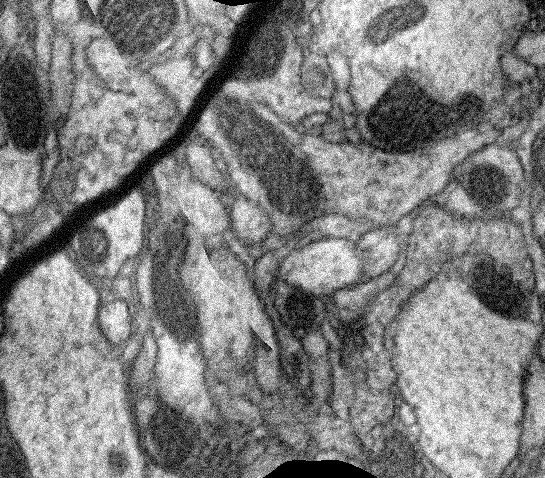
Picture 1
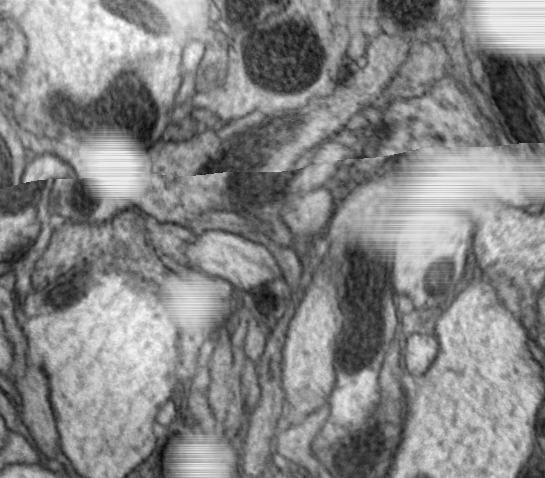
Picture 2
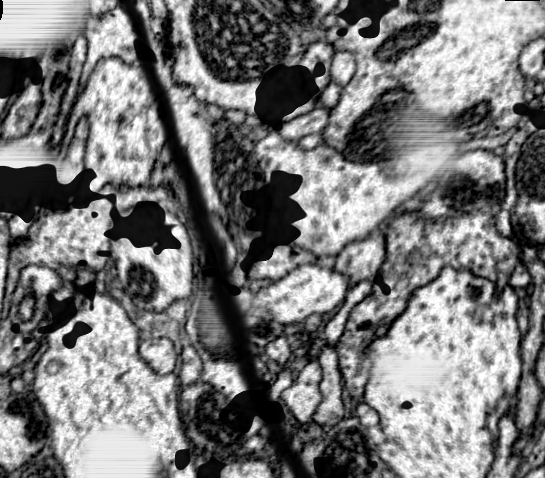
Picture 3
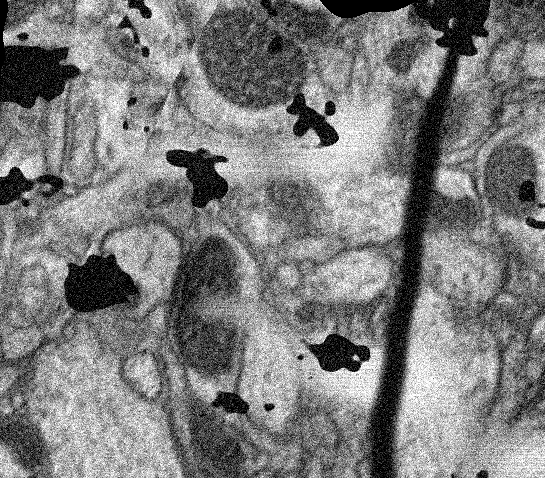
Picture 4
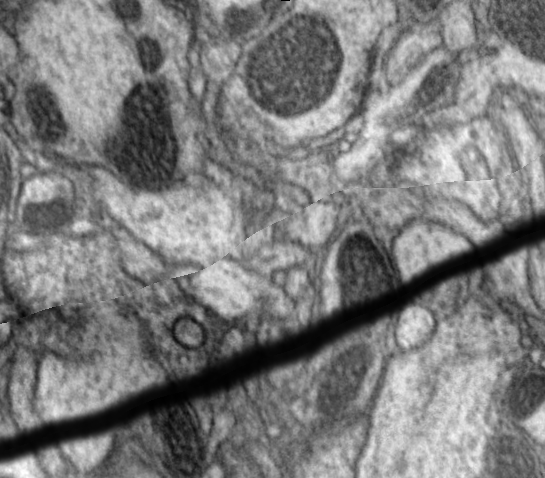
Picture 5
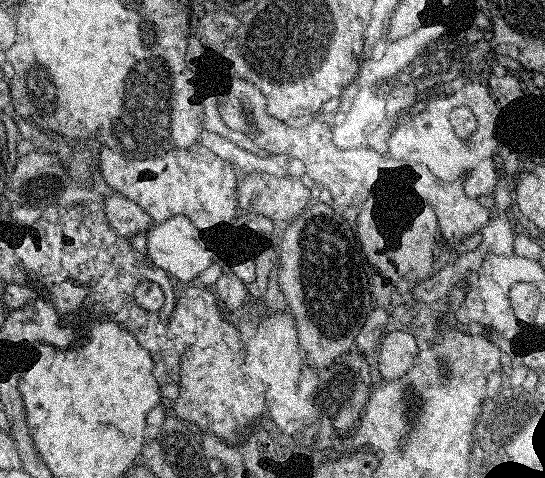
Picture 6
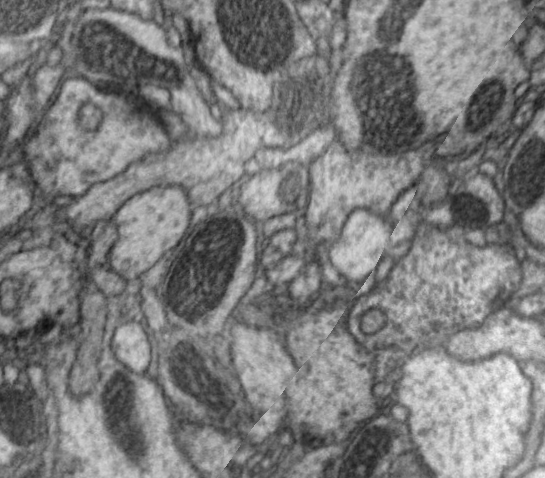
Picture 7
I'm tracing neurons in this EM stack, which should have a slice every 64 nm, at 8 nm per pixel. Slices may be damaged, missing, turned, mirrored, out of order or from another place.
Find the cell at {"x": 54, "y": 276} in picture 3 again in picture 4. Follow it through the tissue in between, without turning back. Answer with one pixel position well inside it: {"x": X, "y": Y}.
{"x": 59, "y": 274}

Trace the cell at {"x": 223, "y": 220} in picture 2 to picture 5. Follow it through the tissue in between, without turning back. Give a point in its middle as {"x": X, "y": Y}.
{"x": 277, "y": 256}

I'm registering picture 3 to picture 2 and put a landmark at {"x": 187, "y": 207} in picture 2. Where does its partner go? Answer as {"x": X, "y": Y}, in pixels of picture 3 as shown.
{"x": 322, "y": 229}

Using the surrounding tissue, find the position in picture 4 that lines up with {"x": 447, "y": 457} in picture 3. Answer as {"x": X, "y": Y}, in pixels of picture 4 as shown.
{"x": 423, "y": 450}

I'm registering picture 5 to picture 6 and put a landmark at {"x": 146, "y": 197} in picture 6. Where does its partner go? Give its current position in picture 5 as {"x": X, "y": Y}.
{"x": 155, "y": 237}

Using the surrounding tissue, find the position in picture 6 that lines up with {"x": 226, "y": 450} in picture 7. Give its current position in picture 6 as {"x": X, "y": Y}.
{"x": 340, "y": 473}

